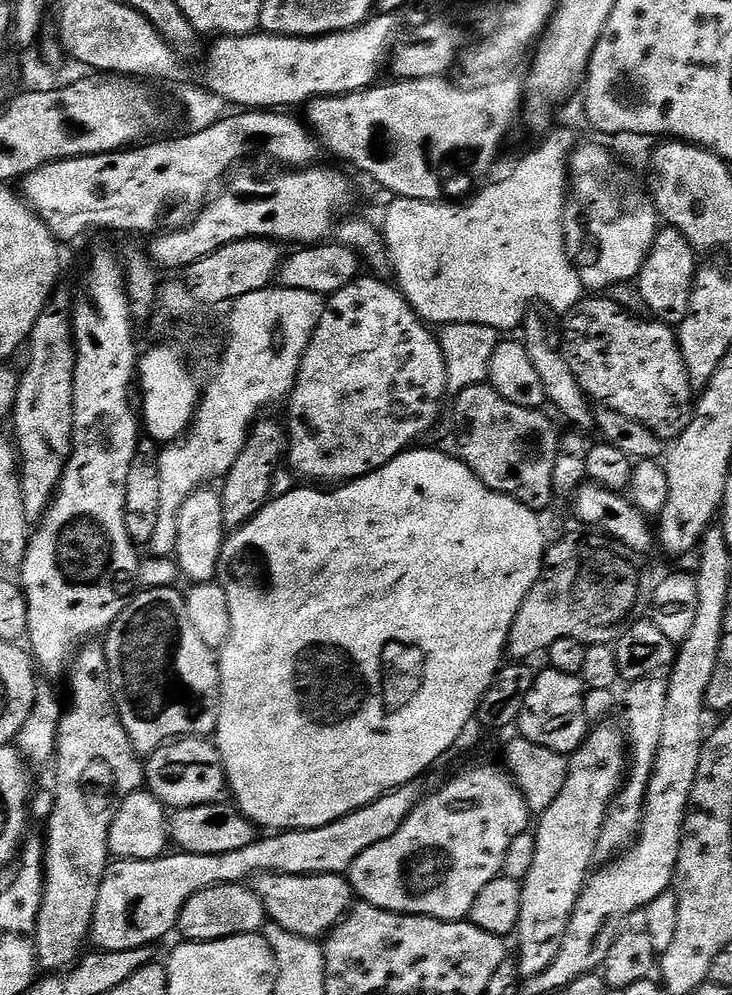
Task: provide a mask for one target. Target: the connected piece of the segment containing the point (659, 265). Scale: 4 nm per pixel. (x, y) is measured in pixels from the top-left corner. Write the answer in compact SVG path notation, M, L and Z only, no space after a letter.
M664 226L656 233L650 254L640 271L638 285L644 301L650 306L652 316L659 323L679 326L682 318L686 318L686 310L690 310L690 294L698 267L696 256L697 249L693 248L691 242L676 228Z

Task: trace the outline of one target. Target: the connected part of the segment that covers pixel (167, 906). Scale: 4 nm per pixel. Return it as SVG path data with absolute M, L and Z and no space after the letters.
M413 782L395 788L380 796L374 802L338 818L321 828L301 828L299 830L280 830L268 834L265 838L257 838L250 846L242 846L242 850L230 850L230 854L194 854L193 852L177 851L176 856L165 854L153 860L121 860L109 863L108 872L102 877L102 886L98 890L98 902L94 906L94 918L90 940L99 951L117 952L118 950L134 950L156 946L163 936L174 932L178 918L182 914L182 906L198 890L206 890L215 884L239 884L251 881L262 872L277 872L291 876L335 876L347 873L348 867L355 862L358 854L370 850L370 846L378 846L378 842L386 842L390 834L395 834L398 826L406 822L406 818L416 809L425 795L423 783Z

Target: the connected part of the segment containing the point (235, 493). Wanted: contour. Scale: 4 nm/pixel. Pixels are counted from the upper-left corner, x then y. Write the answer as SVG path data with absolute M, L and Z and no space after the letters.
M257 419L252 425L246 446L242 446L242 454L234 458L234 466L230 466L219 489L225 529L235 530L240 525L250 522L267 506L273 495L274 477L286 452L286 428L281 421L279 424L276 420L264 419Z

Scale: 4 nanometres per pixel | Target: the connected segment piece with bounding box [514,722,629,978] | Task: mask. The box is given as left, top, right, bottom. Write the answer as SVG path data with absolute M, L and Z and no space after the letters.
M600 722L589 731L588 737L580 745L578 751L571 753L566 774L566 786L562 786L562 794L550 802L550 806L539 813L540 825L535 825L534 835L538 851L534 854L530 874L522 881L522 914L518 914L518 926L514 933L514 940L520 943L514 959L517 973L527 978L542 974L554 958L558 958L558 950L566 938L566 926L570 926L570 918L574 914L574 906L588 882L590 871L594 866L596 847L600 831L612 799L620 793L624 785L624 777L628 771L628 745L623 727L612 725L612 722Z

